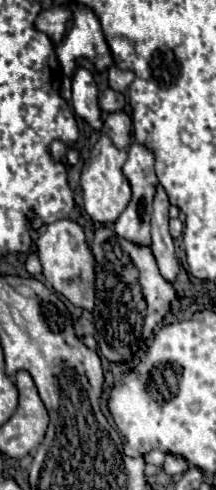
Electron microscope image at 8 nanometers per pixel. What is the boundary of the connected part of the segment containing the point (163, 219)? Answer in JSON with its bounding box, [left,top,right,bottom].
[151,186,179,280]

